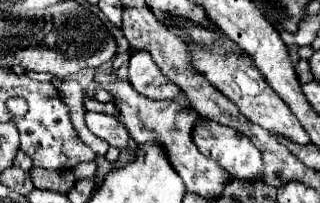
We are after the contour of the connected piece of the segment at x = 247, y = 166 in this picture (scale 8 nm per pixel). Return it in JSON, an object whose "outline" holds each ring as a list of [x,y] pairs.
{"outline":[[[198,118],[192,130],[192,142],[202,154],[218,160],[224,170],[232,172],[240,180],[264,176],[260,150],[256,150],[244,134],[228,126]]]}

